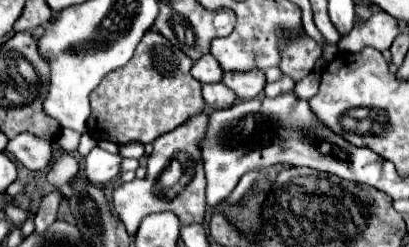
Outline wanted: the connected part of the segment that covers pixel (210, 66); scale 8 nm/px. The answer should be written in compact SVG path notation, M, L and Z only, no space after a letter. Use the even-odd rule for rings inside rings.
M211 54L201 56L201 58L193 64L191 74L193 74L201 84L207 84L207 82L219 82L219 80L223 78L223 70L221 70L219 62L217 62Z

